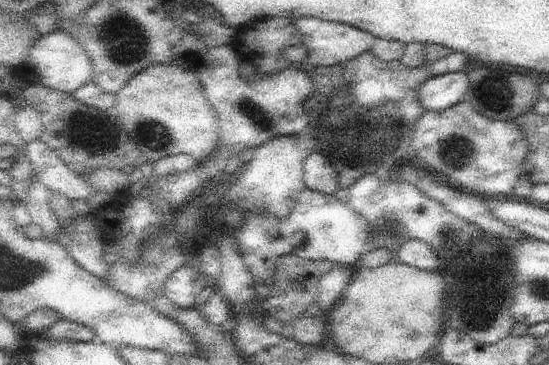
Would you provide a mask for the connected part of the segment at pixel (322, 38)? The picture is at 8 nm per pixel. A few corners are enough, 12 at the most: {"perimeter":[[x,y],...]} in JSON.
{"perimeter":[[294,19],[314,67],[373,49],[375,36],[348,23]]}

